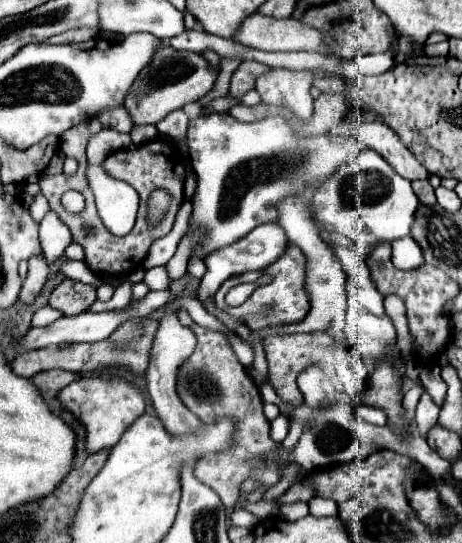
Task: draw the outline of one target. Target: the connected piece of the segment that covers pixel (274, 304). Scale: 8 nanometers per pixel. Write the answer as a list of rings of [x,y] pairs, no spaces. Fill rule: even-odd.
[[[288,245],[288,249],[282,253],[282,257],[278,261],[274,261],[272,265],[268,265],[266,269],[262,271],[248,271],[248,273],[242,273],[242,275],[234,275],[232,279],[224,281],[216,293],[216,305],[234,315],[234,317],[240,317],[248,323],[250,329],[262,329],[262,327],[268,327],[268,325],[278,325],[278,323],[296,323],[300,321],[302,317],[306,317],[308,313],[308,297],[306,297],[306,291],[304,291],[304,255],[300,251],[300,247],[296,245]],[[260,275],[272,275],[272,283],[264,285],[264,287],[256,287],[254,293],[248,297],[248,301],[240,307],[228,307],[226,301],[224,301],[224,295],[228,293],[230,287],[238,285],[238,283],[248,283],[248,281],[256,281]]]

